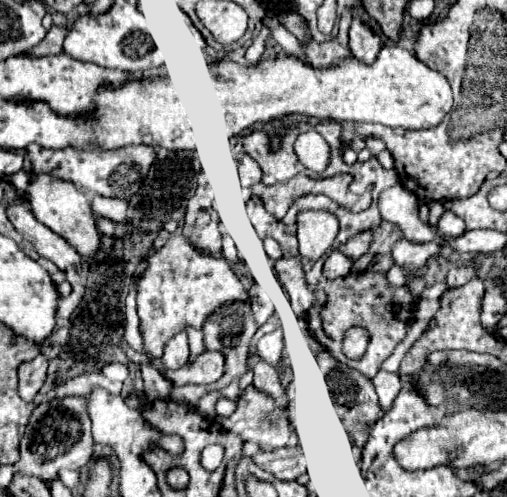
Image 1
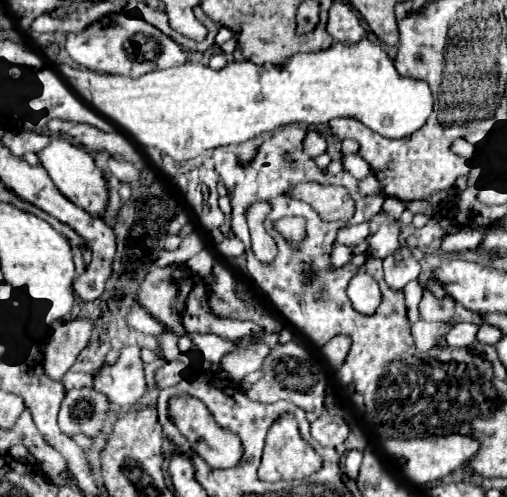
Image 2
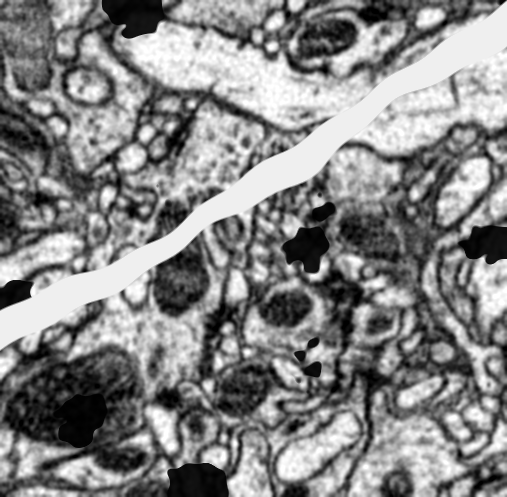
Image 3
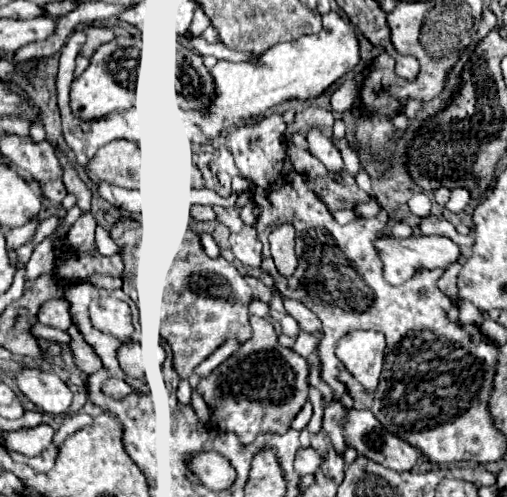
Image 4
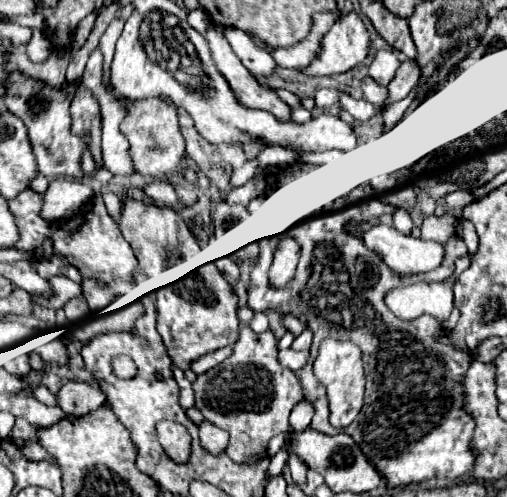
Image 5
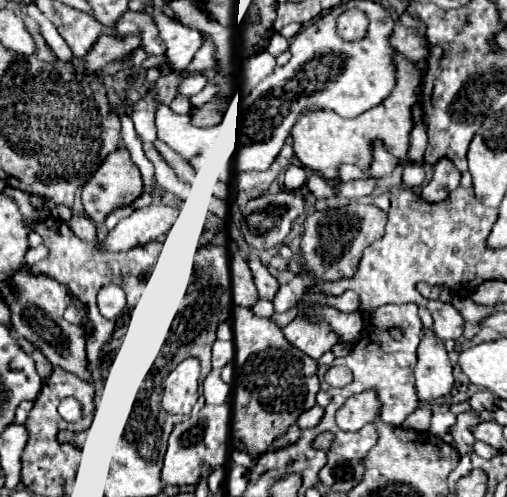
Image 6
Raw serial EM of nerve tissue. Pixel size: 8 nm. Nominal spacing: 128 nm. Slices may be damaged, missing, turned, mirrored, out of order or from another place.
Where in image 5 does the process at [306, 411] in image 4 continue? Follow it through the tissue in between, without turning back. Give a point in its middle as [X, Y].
[279, 442]

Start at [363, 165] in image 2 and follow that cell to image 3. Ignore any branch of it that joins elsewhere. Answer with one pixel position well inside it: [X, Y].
[144, 135]

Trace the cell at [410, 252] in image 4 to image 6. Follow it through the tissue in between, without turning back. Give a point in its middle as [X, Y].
[143, 226]

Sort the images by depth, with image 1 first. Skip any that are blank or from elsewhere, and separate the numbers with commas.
1, 2, 3, 4, 5, 6

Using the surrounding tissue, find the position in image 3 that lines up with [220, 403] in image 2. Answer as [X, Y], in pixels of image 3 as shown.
[300, 423]

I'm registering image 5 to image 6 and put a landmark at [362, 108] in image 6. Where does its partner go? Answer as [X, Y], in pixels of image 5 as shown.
[126, 92]

